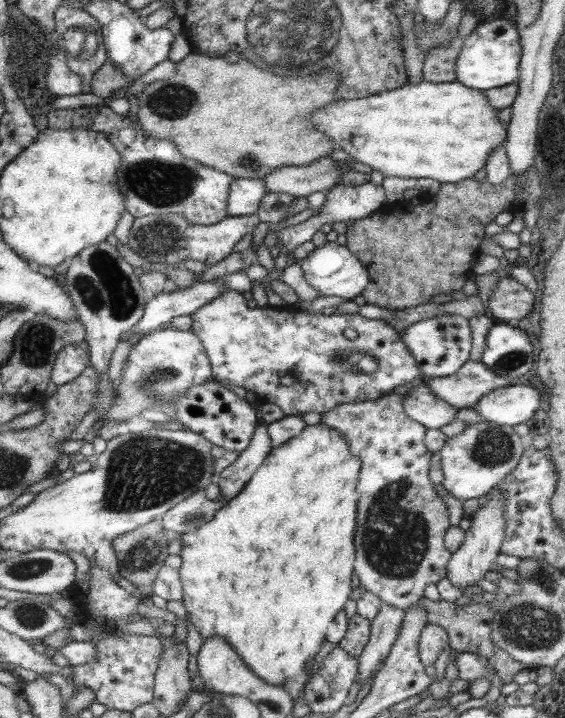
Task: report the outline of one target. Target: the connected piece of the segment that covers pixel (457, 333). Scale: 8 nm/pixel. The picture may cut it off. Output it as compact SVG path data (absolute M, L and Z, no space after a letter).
M443 314L409 325L404 332L404 342L421 366L421 374L429 377L449 376L469 361L472 334L469 334L467 320L456 314Z

